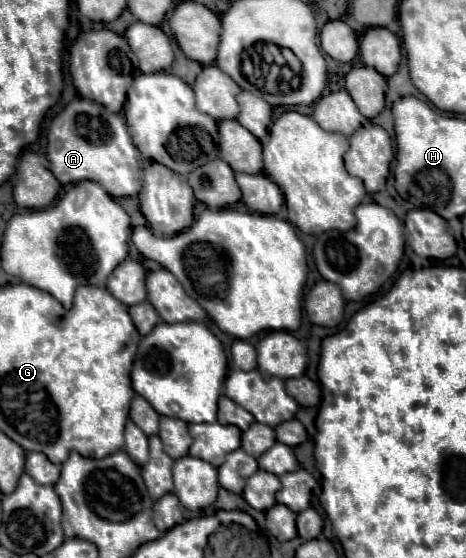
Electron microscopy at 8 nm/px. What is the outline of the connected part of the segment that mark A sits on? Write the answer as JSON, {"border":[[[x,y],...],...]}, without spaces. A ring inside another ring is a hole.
{"border":[[[75,99],[71,101],[53,121],[47,133],[47,159],[51,163],[51,171],[53,175],[59,179],[59,183],[75,183],[75,181],[95,181],[99,185],[103,185],[103,189],[113,195],[113,197],[133,197],[139,193],[141,189],[141,179],[139,179],[139,171],[137,171],[137,149],[131,143],[129,135],[123,135],[123,131],[127,131],[125,127],[125,119],[113,113],[103,111],[99,105],[85,101],[85,99]],[[79,115],[91,115],[97,117],[101,121],[101,127],[105,131],[121,131],[119,135],[107,135],[105,141],[119,141],[119,143],[127,143],[127,145],[107,145],[103,143],[103,139],[99,141],[89,141],[77,133],[77,123],[79,123]]]}

